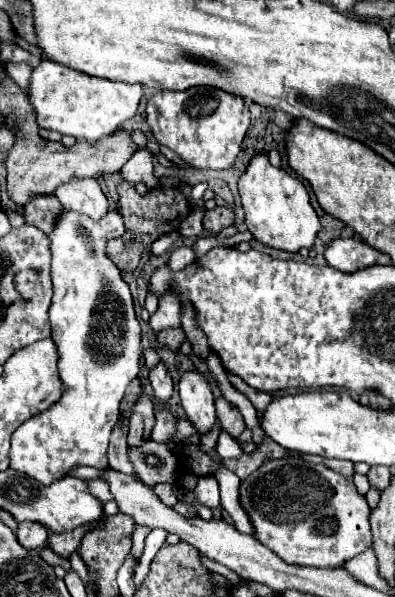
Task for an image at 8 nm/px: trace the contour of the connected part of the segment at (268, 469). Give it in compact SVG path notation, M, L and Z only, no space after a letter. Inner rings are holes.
M296 458L266 460L256 472L242 480L244 508L254 524L254 534L260 544L276 552L284 562L314 568L338 568L356 554L372 548L370 534L370 506L364 496L356 492L356 486L344 476L332 472L324 464L306 466Z

